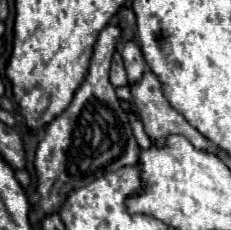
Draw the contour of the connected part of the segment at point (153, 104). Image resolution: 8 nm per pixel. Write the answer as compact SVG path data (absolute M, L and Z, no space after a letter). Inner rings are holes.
M146 72L138 84L130 86L130 90L140 112L140 120L144 124L144 132L156 146L164 146L168 136L180 134L186 136L192 146L196 146L196 150L212 152L210 142L196 128L192 128L186 118L178 114L164 98L160 82L152 72Z

